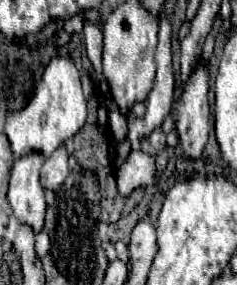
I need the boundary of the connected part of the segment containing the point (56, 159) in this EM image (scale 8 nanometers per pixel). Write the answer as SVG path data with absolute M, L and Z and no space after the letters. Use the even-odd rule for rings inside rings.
M59 146L43 164L41 168L41 184L45 188L51 188L51 190L57 190L65 178L69 176L69 154L65 150L65 146Z

